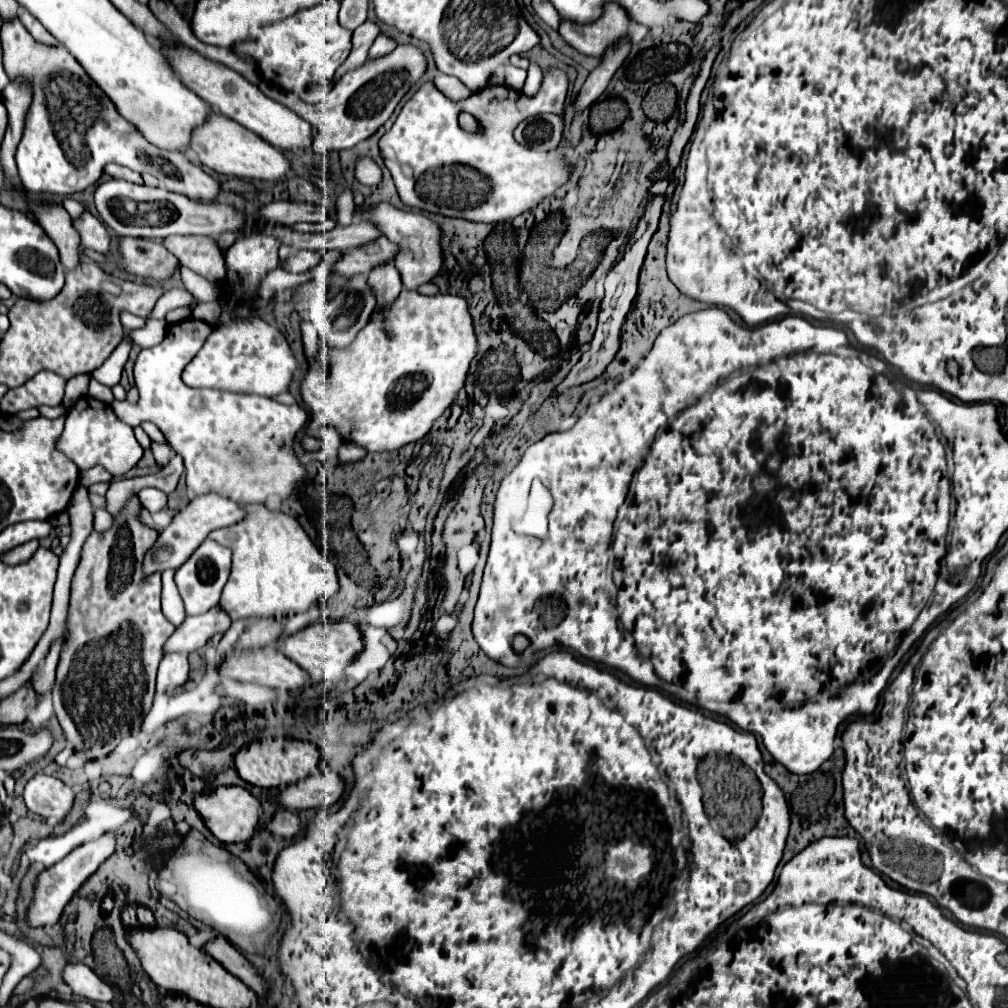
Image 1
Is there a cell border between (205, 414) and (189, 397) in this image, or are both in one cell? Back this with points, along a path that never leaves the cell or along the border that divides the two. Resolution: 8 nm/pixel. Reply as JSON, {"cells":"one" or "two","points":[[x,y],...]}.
{"cells":"one","points":[[188,411]]}

